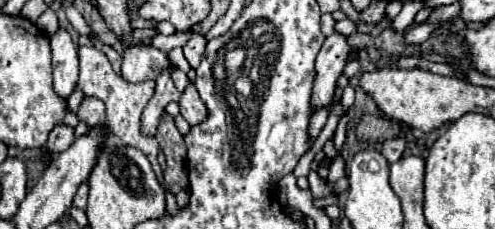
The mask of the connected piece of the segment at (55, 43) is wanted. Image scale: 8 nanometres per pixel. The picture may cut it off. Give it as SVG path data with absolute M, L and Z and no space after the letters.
M59 28L49 36L51 56L53 56L53 88L59 96L69 98L75 90L79 66L77 66L77 46L65 28Z

